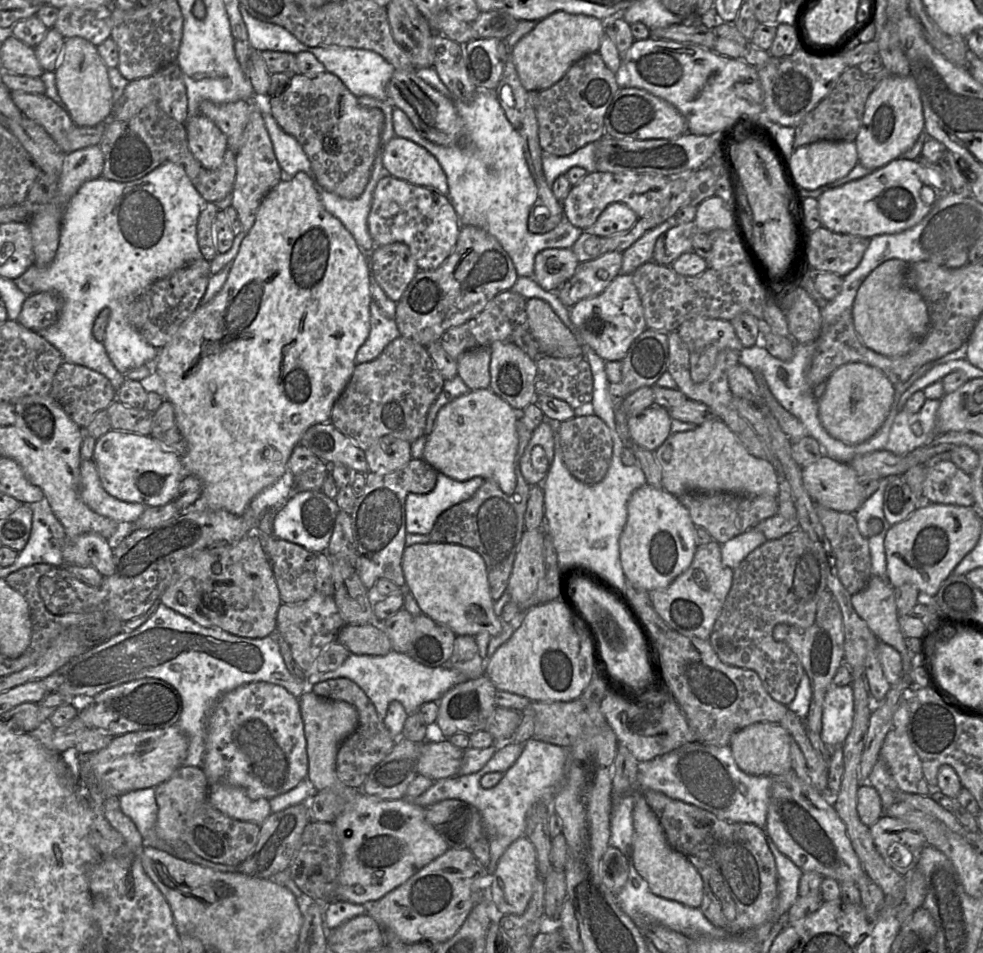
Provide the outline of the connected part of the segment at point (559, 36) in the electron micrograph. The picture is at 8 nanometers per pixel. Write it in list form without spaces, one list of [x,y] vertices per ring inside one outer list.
[[[556,12],[538,21],[536,27],[511,48],[510,58],[527,91],[545,90],[560,81],[578,60],[598,52],[605,34],[605,21],[586,15]]]

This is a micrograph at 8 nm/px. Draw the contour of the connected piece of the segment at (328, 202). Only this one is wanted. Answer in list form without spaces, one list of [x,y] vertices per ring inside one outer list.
[[[379,151],[373,165],[373,173],[361,196],[353,199],[342,198],[316,184],[324,208],[340,220],[363,251],[372,251],[375,248],[368,230],[367,219],[375,187],[378,181],[386,175],[388,174],[382,164]]]

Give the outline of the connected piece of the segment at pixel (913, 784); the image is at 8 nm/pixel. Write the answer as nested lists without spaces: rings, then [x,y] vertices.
[[[890,729],[885,735],[879,758],[886,763],[901,791],[918,795],[929,795],[932,792],[906,729]]]

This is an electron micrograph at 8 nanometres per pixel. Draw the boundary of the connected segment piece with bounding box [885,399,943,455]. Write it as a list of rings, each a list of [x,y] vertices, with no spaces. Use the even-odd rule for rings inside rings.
[[[926,399],[917,413],[900,410],[894,418],[885,450],[903,455],[943,434],[937,431],[939,406],[940,400]]]

